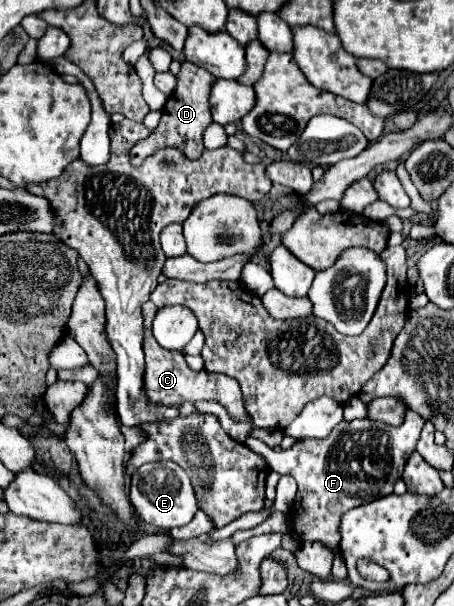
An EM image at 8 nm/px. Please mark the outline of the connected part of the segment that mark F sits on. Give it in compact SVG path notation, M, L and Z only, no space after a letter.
M405 412L405 420L401 426L389 426L383 422L371 422L367 418L355 420L355 422L339 422L333 432L323 440L299 440L295 446L287 450L274 450L269 448L262 441L249 436L245 444L256 453L262 455L271 470L279 474L291 474L297 480L297 496L291 510L291 522L293 532L301 542L321 542L327 546L333 554L339 554L339 520L341 516L365 502L371 502L375 498L387 496L393 492L393 484L403 474L403 466L411 452L415 452L415 440L419 438L419 432L423 428L425 420L413 412Z

